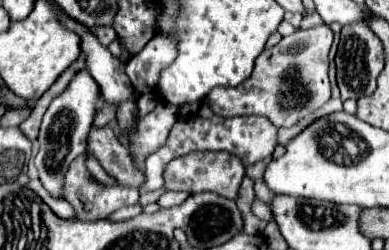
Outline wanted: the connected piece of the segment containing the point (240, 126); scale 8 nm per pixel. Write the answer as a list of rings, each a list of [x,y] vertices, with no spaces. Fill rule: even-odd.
[[[204,97],[202,101],[194,101],[194,103],[186,103],[180,107],[178,111],[178,119],[172,125],[166,143],[150,153],[150,157],[144,161],[144,171],[146,171],[146,183],[140,189],[140,193],[146,191],[154,191],[154,189],[162,189],[164,185],[164,169],[166,165],[180,157],[180,155],[188,155],[192,151],[226,151],[232,153],[236,157],[240,157],[244,161],[244,165],[254,165],[256,161],[262,161],[266,157],[270,157],[278,145],[278,129],[260,115],[242,115],[242,117],[218,117],[210,105],[208,99]]]

